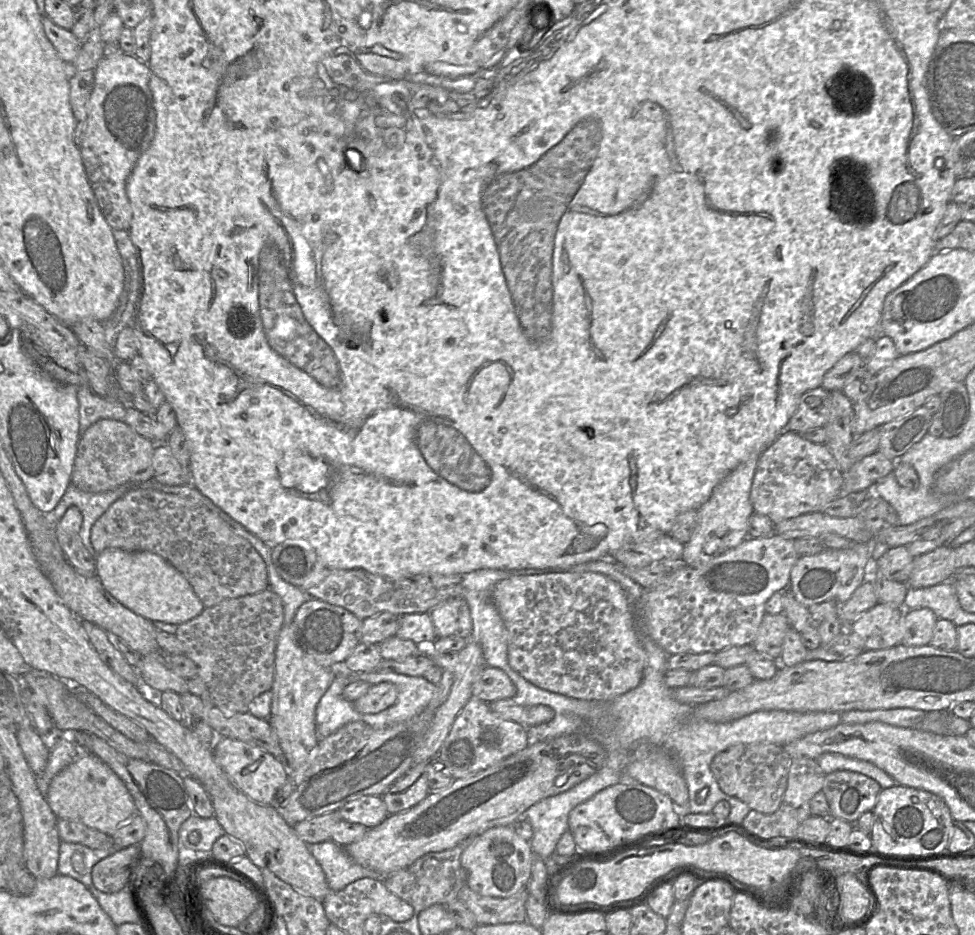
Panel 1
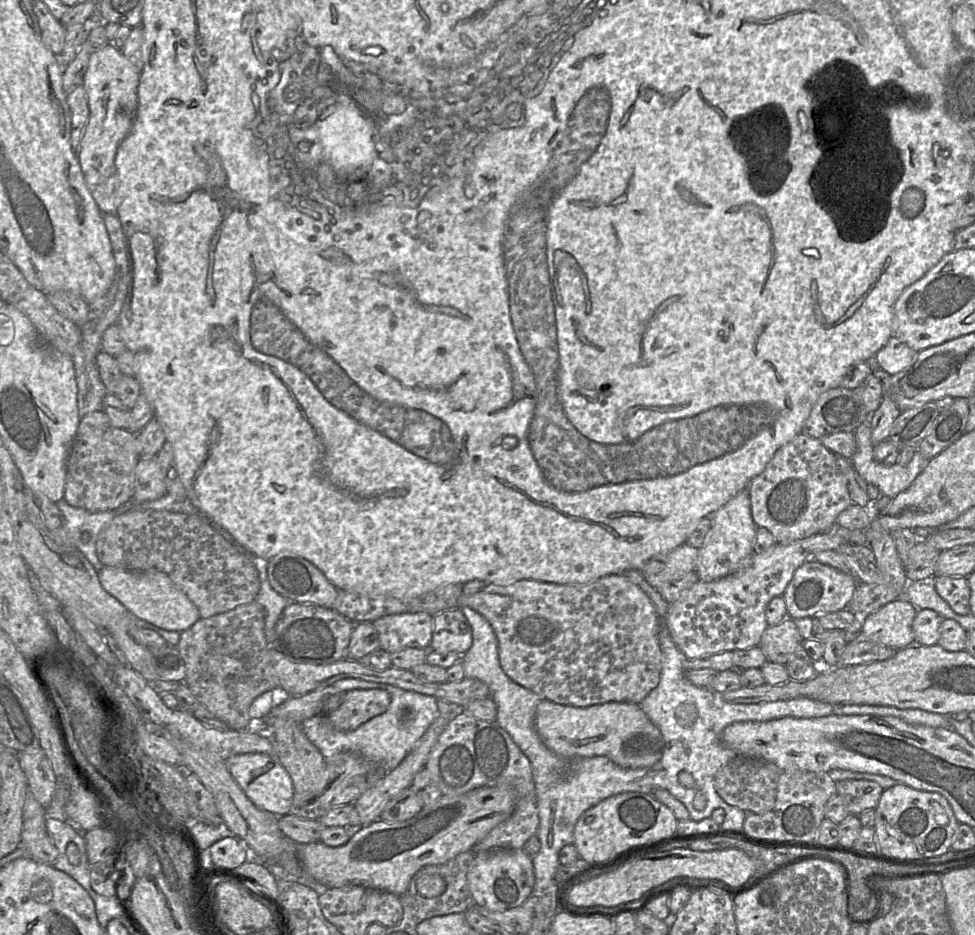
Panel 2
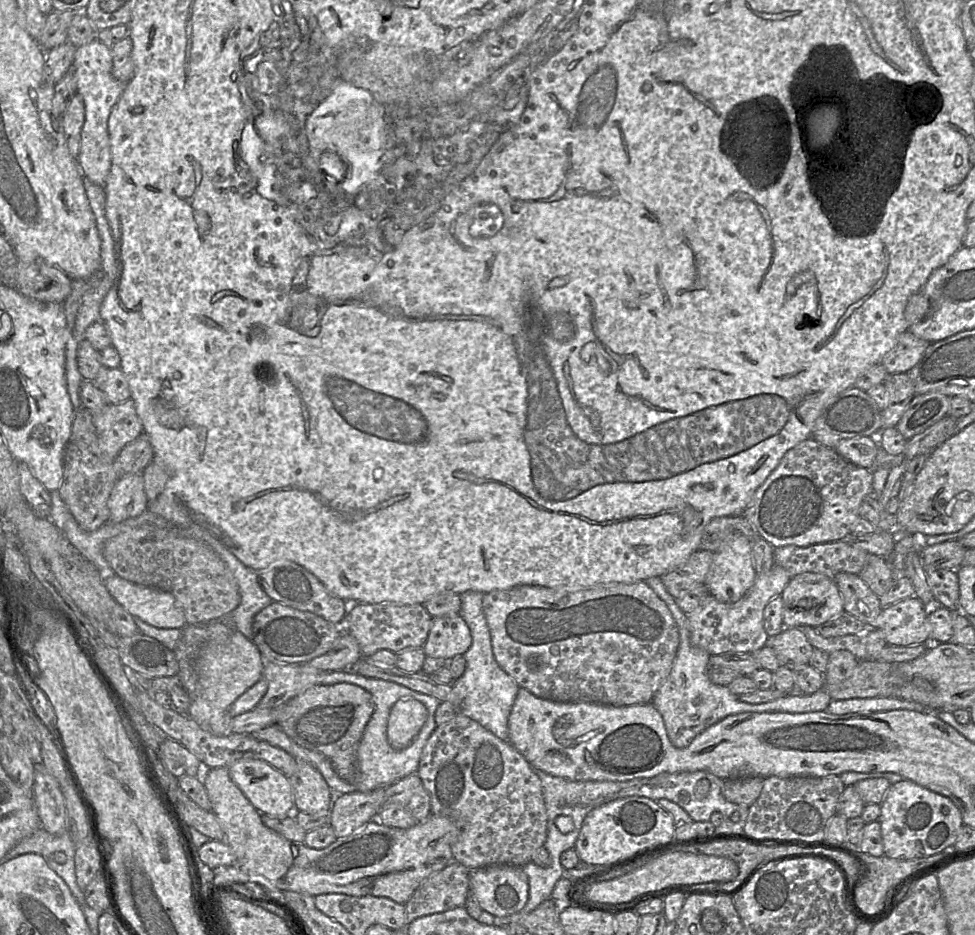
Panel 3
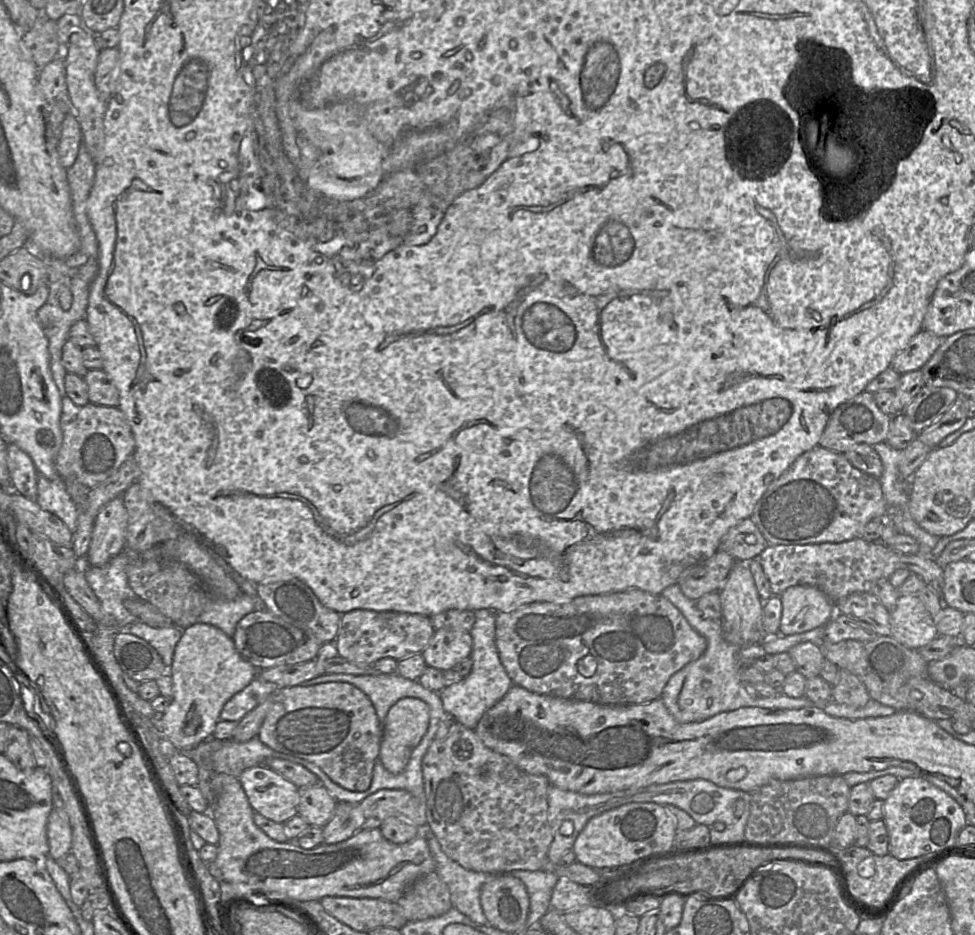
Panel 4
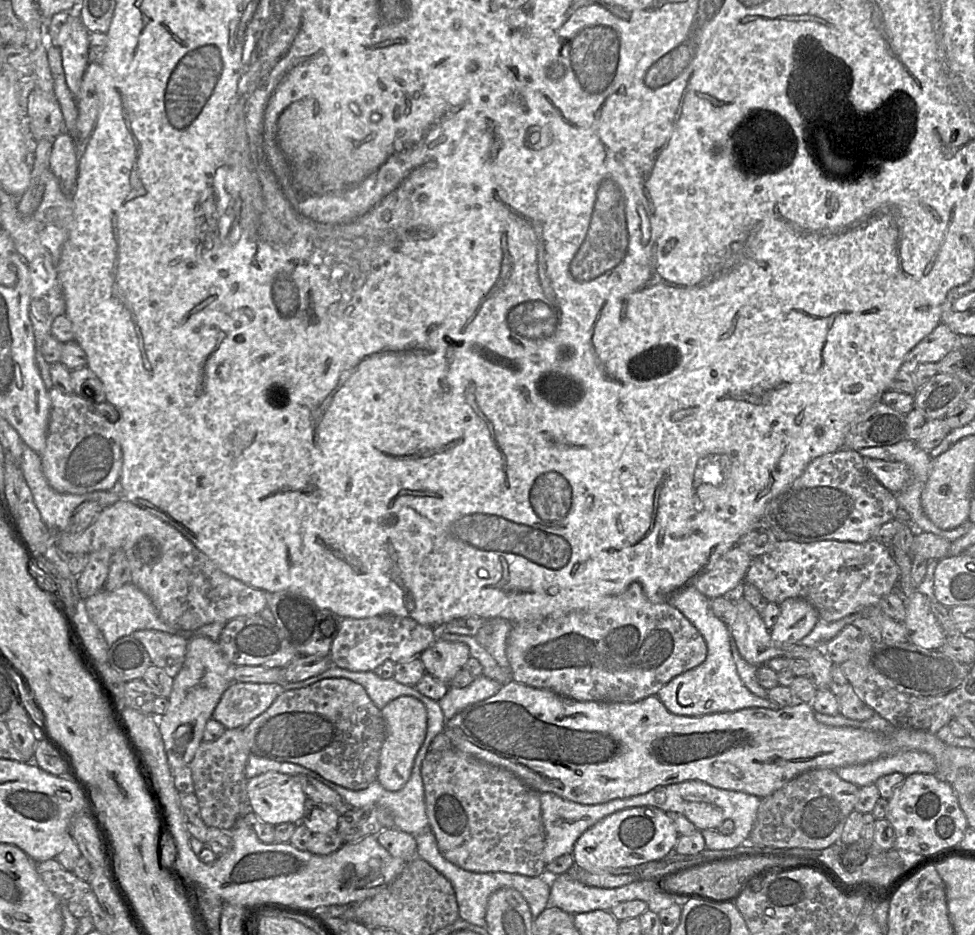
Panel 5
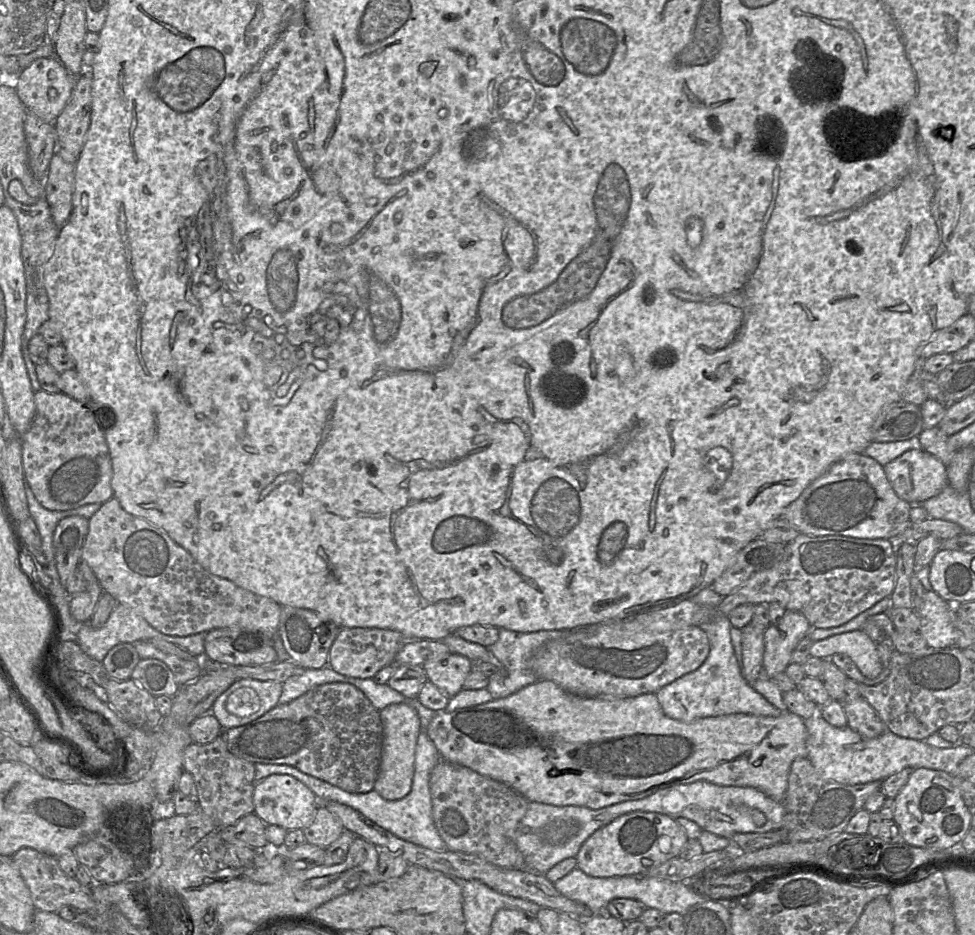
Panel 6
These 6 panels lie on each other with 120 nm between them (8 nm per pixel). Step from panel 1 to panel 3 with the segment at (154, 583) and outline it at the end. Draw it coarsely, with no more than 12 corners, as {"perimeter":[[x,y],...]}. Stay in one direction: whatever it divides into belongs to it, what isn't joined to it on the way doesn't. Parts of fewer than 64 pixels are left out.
{"perimeter":[[118,575],[104,581],[117,604],[156,628],[183,629],[166,591]]}

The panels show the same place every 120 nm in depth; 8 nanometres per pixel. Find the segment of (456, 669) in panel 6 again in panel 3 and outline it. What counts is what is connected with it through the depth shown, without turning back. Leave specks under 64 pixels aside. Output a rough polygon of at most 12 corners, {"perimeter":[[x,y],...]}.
{"perimeter":[[461,614],[434,618],[423,651],[451,661],[472,645]]}

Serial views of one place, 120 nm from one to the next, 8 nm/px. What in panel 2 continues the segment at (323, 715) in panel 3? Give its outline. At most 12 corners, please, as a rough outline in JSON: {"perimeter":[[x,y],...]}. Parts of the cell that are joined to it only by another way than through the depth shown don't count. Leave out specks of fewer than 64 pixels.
{"perimeter":[[353,689],[327,716],[337,730],[352,731],[384,713],[383,689]]}

